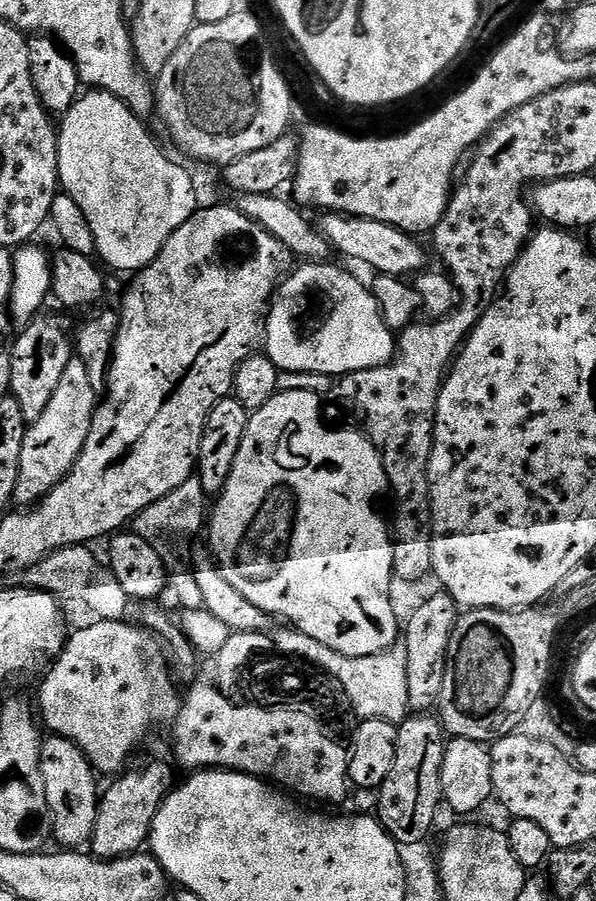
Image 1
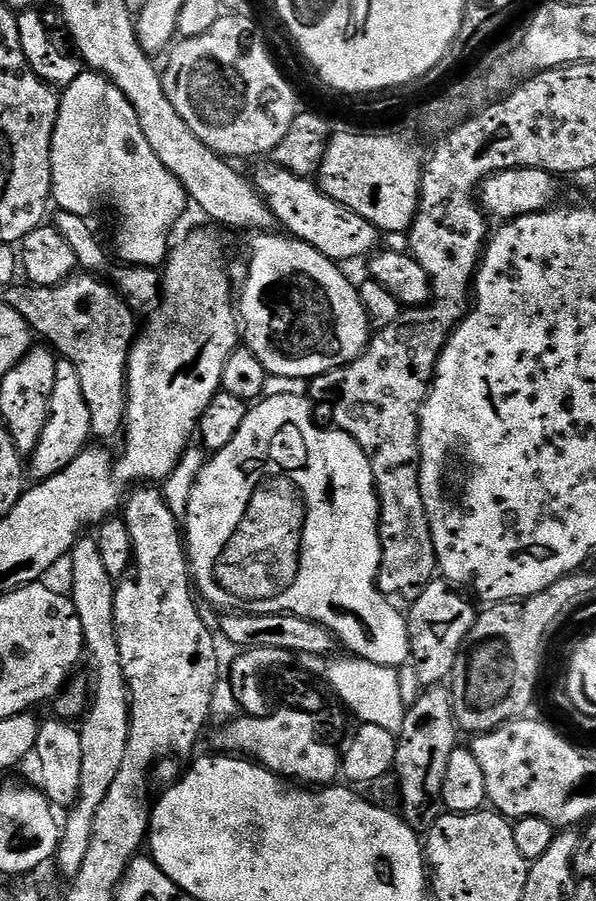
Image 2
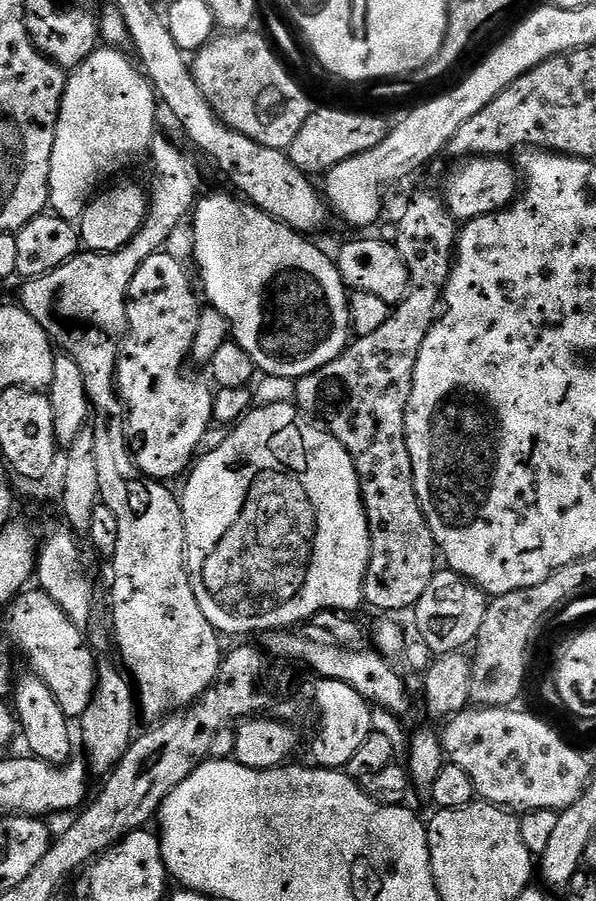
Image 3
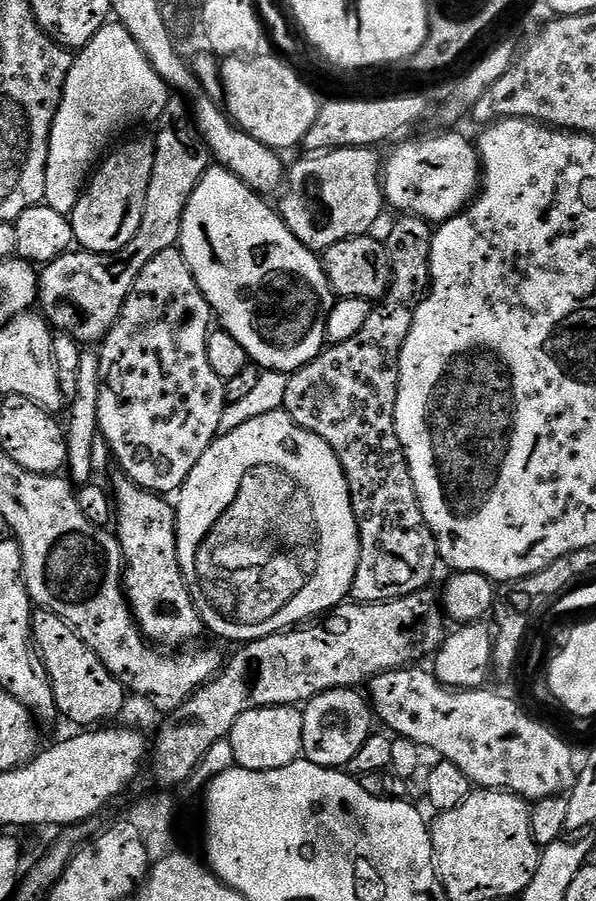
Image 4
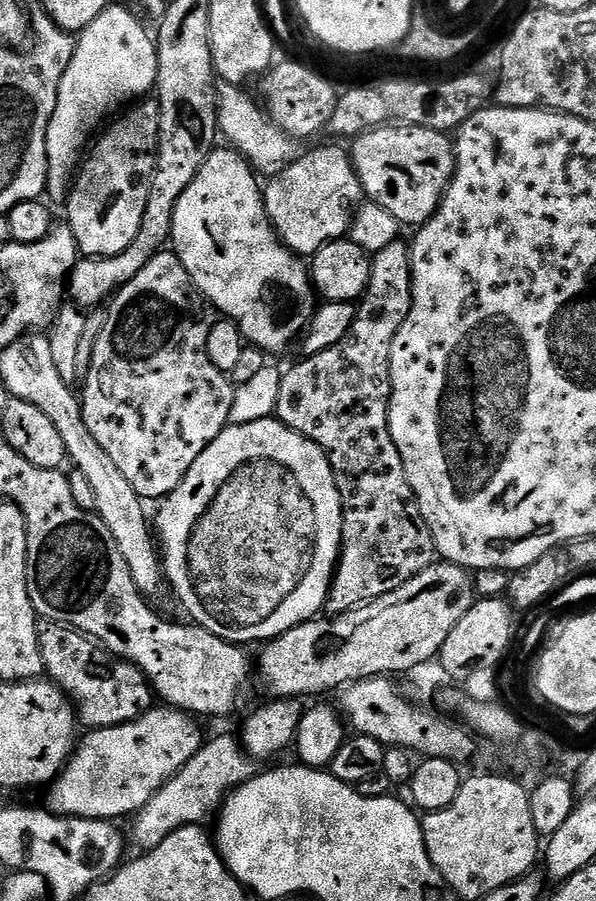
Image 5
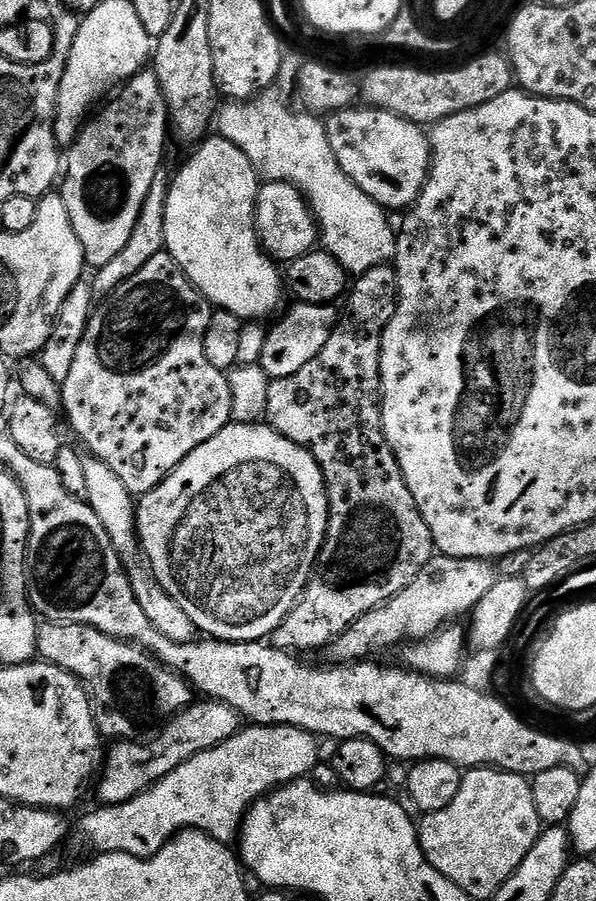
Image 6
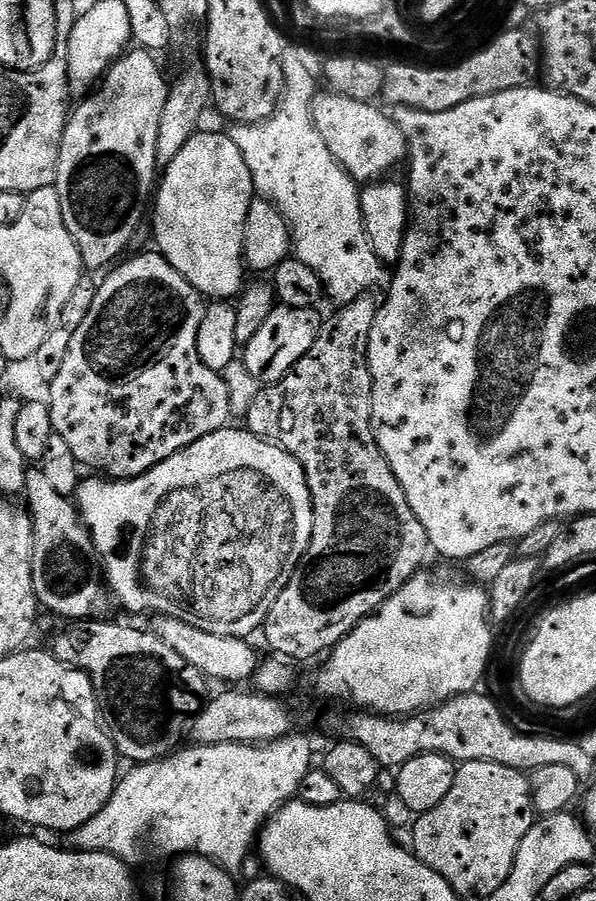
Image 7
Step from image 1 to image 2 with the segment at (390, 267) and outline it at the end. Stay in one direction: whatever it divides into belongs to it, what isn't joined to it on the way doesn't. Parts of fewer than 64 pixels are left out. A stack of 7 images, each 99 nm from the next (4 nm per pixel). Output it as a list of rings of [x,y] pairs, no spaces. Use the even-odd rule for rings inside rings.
[[[267,167],[254,176],[254,183],[287,235],[314,246],[318,254],[337,262],[356,260],[359,256],[371,257],[381,247],[380,229],[366,222],[362,214],[354,214],[354,210],[334,202],[334,198],[320,189],[319,183],[290,174],[285,168]]]

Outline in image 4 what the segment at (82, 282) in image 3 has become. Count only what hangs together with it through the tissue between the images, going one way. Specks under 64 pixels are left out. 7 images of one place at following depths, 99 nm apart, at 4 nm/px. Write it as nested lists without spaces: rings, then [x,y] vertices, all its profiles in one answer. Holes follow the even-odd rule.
[[[180,98],[169,99],[164,113],[155,121],[156,153],[154,174],[150,174],[150,190],[146,210],[142,210],[142,226],[138,234],[117,252],[85,252],[69,250],[54,262],[43,265],[39,273],[38,308],[57,333],[70,336],[84,346],[96,346],[116,325],[122,306],[132,292],[138,274],[162,250],[177,247],[180,242],[182,218],[190,202],[190,194],[210,167],[210,153],[204,136],[196,128],[193,113]],[[116,474],[113,478],[110,492],[114,497],[114,535],[120,541],[124,555],[124,594],[132,607],[132,617],[145,640],[153,645],[167,646],[172,650],[191,645],[196,642],[191,640],[205,635],[206,629],[190,590],[184,585],[178,562],[175,507],[167,504],[163,495],[139,488],[123,474]]]

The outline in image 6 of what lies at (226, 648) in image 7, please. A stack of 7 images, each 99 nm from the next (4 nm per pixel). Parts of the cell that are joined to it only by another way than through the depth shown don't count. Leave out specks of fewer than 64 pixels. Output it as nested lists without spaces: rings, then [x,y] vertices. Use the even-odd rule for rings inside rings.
[[[85,455],[82,470],[86,473],[84,499],[94,510],[94,514],[98,514],[98,522],[102,522],[102,526],[106,526],[106,534],[110,534],[110,542],[114,546],[114,550],[120,555],[120,561],[128,569],[134,598],[138,598],[138,606],[142,606],[146,618],[150,618],[150,626],[154,626],[154,630],[158,630],[158,634],[164,634],[166,638],[170,638],[170,642],[190,642],[197,639],[198,630],[194,626],[194,622],[190,622],[186,610],[182,610],[182,606],[178,606],[178,602],[174,602],[174,598],[170,598],[170,594],[166,594],[166,590],[162,590],[162,586],[152,577],[151,571],[142,559],[140,537],[136,534],[137,501],[132,492],[126,490],[126,486],[122,486],[122,478],[118,478],[118,474],[114,474],[114,470],[110,470],[110,466],[106,466],[96,456]]]

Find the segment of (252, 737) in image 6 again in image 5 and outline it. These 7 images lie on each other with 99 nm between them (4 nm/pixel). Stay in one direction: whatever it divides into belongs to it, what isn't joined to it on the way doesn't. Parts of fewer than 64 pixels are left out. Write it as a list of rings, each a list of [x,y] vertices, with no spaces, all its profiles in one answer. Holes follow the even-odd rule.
[[[235,735],[216,736],[213,740],[211,737],[201,746],[198,754],[194,754],[194,758],[190,758],[190,762],[186,762],[186,766],[182,766],[182,770],[178,770],[178,774],[174,774],[170,782],[166,782],[166,786],[150,798],[150,802],[146,802],[142,811],[136,813],[131,821],[131,843],[133,840],[140,850],[151,850],[182,826],[203,825],[208,822],[204,820],[211,816],[213,819],[219,813],[228,799],[228,793],[245,784],[257,771],[257,761],[244,751],[244,745]]]

